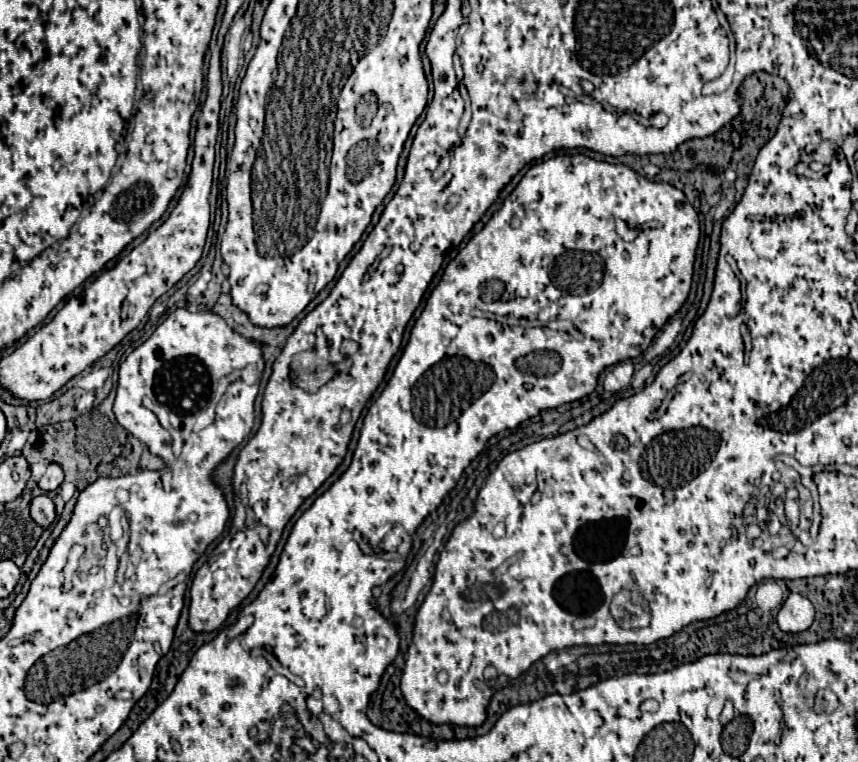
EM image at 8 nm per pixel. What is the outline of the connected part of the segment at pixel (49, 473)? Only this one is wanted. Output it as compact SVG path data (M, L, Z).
M50 464L48 470L46 470L46 474L40 478L38 486L40 486L44 492L52 492L52 490L56 490L62 482L64 482L64 472L62 472L62 468L60 468L58 464Z

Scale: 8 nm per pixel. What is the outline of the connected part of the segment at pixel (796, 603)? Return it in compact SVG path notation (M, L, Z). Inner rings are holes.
M790 594L782 606L784 606L784 612L788 612L786 616L792 616L790 610L796 610L794 612L794 616L796 616L796 630L804 630L806 624L814 622L816 610L814 610L812 602L806 596L802 596L802 594Z

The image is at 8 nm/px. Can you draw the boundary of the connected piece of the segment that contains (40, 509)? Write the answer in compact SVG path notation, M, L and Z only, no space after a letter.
M42 494L42 496L36 496L30 504L30 514L32 514L32 520L42 526L42 528L48 528L54 520L56 520L56 508L54 508L54 502Z

